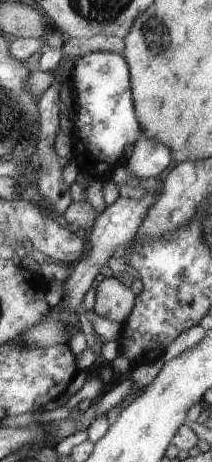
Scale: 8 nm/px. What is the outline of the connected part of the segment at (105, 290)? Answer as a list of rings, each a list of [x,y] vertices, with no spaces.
[[[109,273],[92,294],[97,298],[94,312],[121,325],[132,314],[137,297],[125,280]]]

